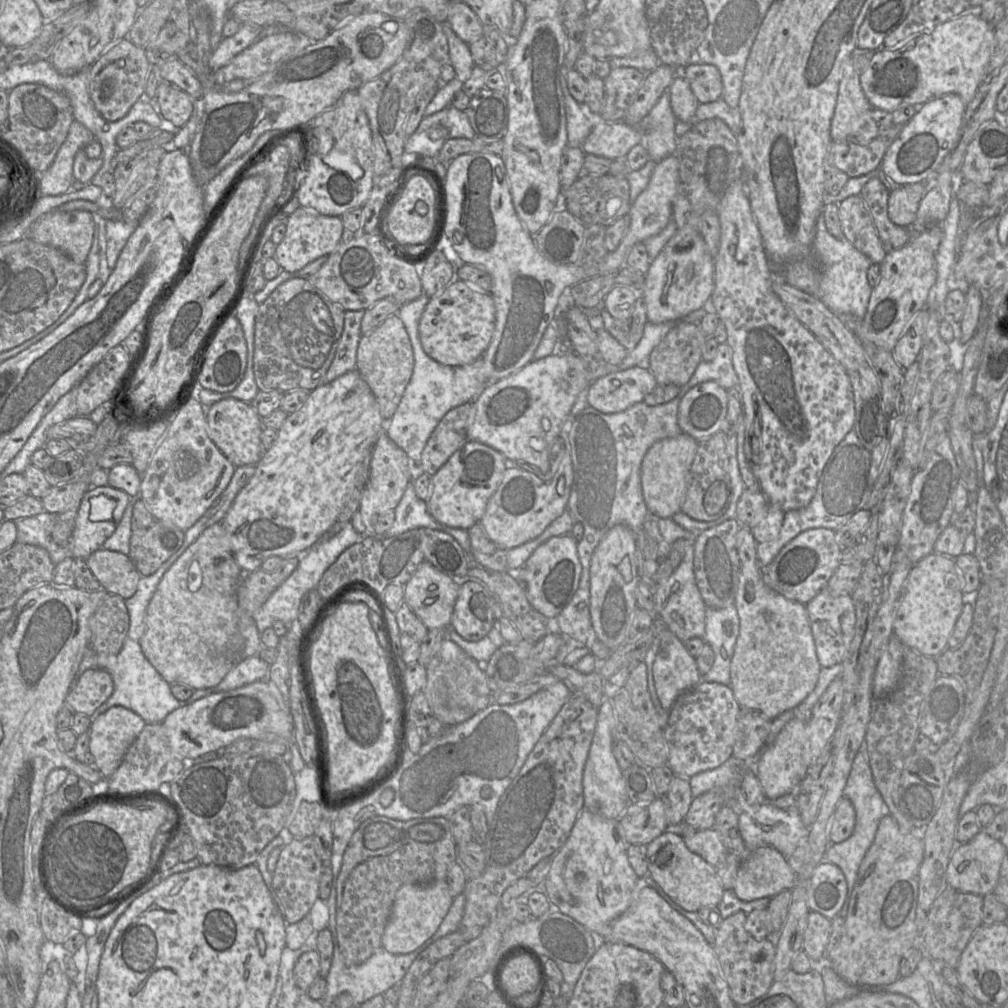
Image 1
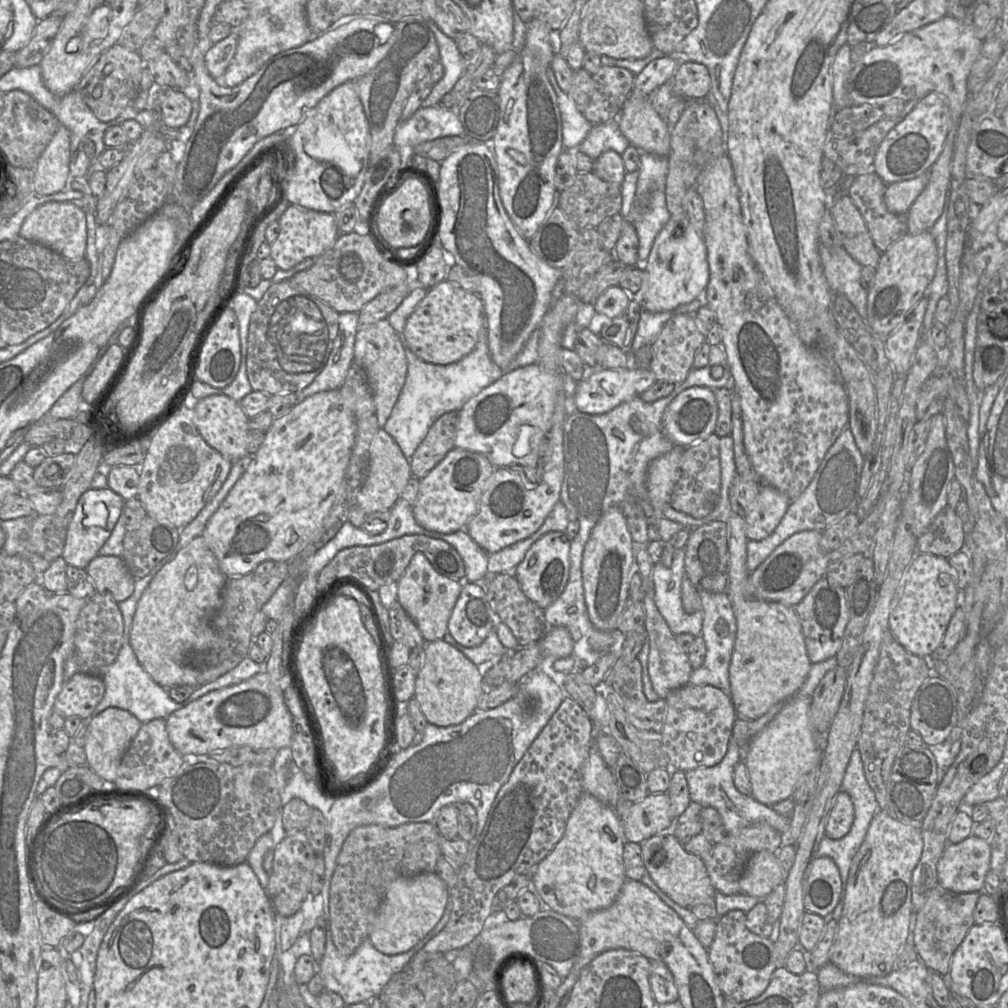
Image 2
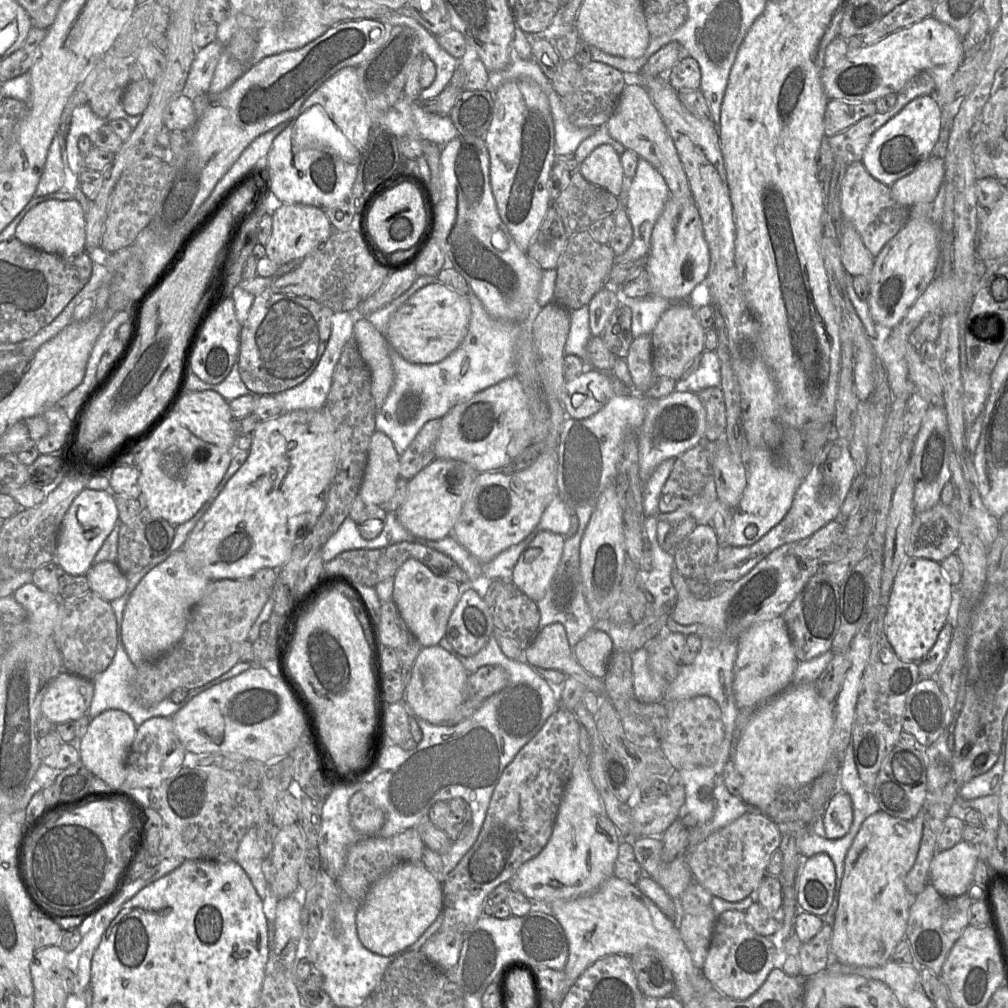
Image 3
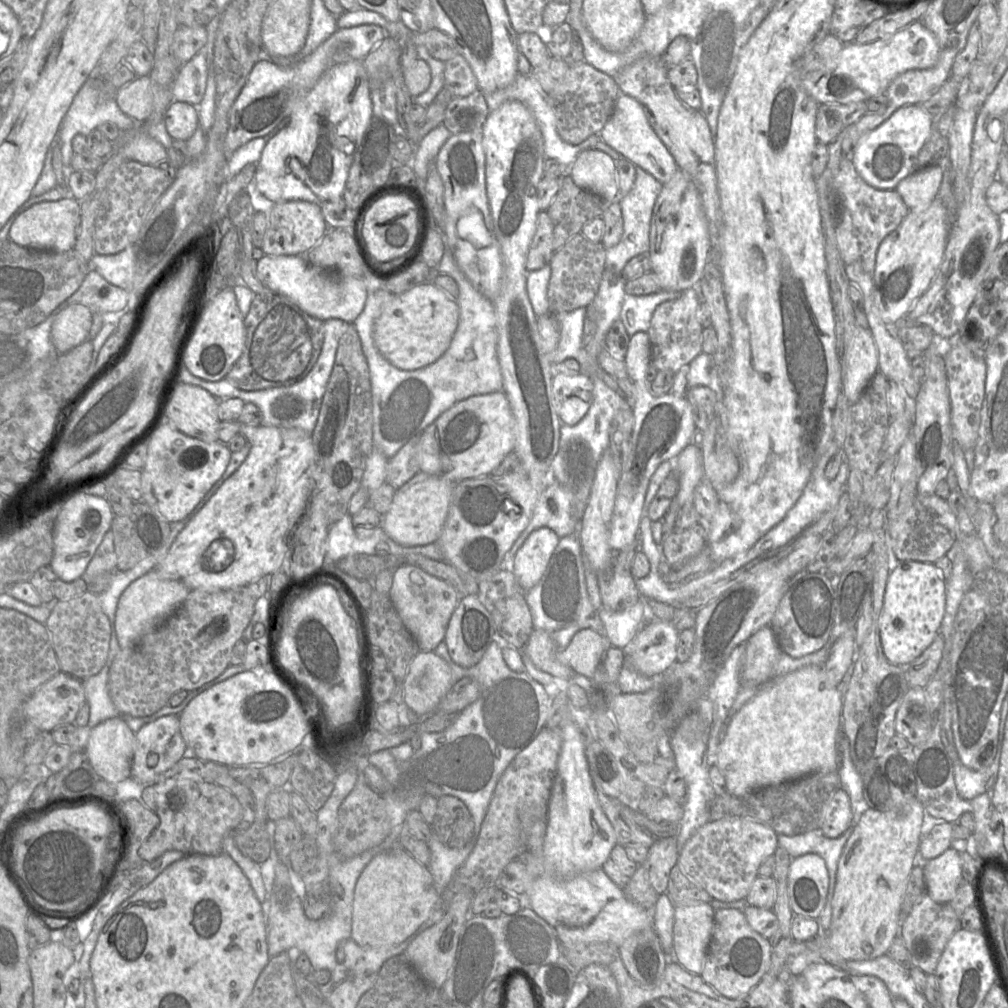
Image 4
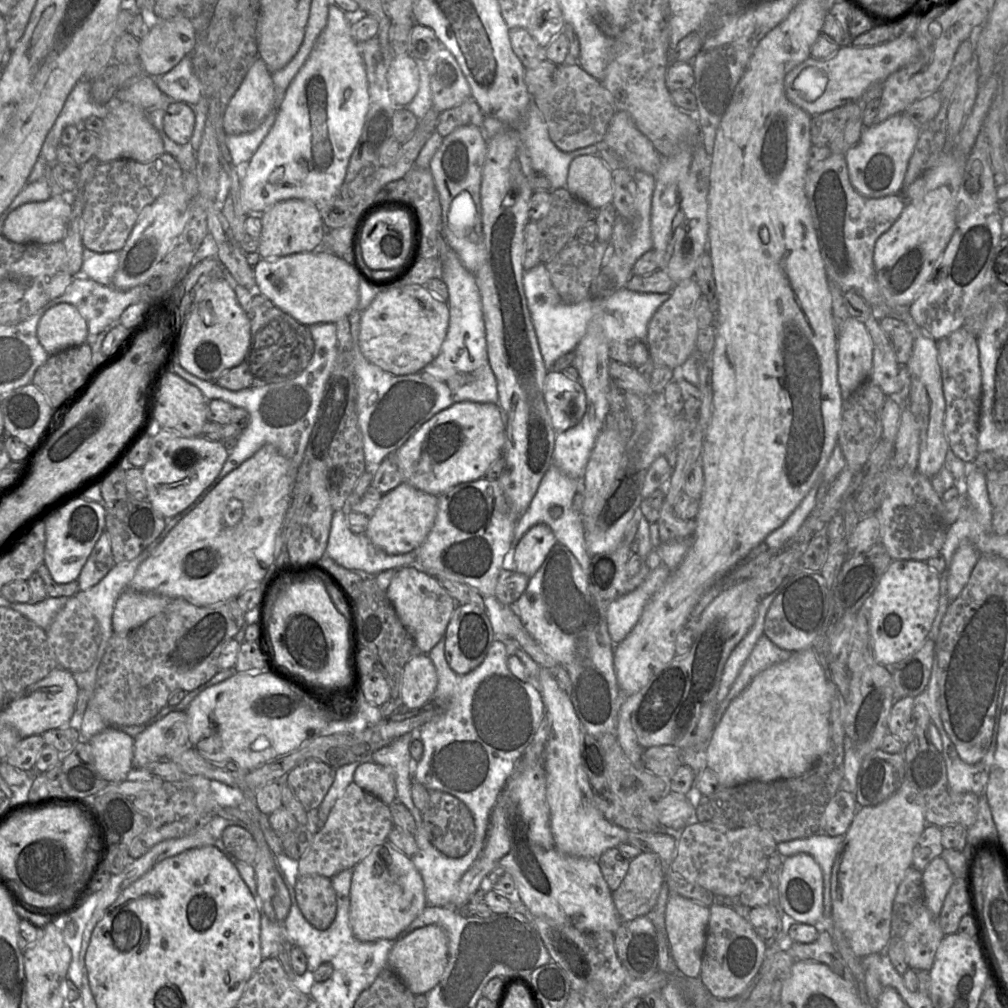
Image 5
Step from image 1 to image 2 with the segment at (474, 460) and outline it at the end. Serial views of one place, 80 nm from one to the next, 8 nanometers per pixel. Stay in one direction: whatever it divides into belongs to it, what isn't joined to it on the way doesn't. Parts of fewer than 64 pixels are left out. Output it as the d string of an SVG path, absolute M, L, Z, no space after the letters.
M454 447L423 478L420 479L413 514L420 526L438 533L465 530L476 515L486 483L495 466L482 454Z

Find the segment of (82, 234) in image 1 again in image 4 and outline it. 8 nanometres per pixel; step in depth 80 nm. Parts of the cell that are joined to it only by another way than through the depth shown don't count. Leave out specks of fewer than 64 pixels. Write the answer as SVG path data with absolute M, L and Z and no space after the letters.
M76 199L44 201L34 204L14 220L8 238L16 244L40 251L68 252L73 250L80 225L80 203Z

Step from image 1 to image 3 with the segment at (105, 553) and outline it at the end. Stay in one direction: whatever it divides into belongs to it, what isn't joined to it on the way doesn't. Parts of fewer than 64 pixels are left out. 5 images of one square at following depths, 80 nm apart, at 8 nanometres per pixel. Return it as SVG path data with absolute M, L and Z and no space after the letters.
M101 562L92 565L86 573L91 592L111 602L121 598L128 587L128 580L118 565L113 562Z

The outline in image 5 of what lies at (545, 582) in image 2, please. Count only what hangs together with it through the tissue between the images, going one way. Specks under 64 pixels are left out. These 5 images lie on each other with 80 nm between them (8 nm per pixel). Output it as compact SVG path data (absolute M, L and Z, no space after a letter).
M545 524L532 526L518 542L514 552L515 570L532 577L557 543L553 531Z

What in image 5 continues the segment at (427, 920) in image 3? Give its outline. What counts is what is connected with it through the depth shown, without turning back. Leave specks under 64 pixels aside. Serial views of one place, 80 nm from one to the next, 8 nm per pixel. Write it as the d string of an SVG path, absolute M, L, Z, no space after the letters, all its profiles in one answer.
M385 841L353 868L350 887L350 925L362 942L397 939L399 933L427 906L422 877L411 858Z

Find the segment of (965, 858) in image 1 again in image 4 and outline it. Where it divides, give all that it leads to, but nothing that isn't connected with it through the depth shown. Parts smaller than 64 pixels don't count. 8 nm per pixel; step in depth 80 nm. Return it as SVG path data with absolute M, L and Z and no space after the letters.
M949 848L924 866L926 893L937 903L949 903L962 880L960 852Z

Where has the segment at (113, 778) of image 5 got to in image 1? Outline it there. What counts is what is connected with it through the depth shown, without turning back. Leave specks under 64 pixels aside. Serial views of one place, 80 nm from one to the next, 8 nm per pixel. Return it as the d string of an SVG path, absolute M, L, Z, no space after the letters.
M122 706L111 707L93 717L89 750L103 779L113 775L145 725L139 715Z

